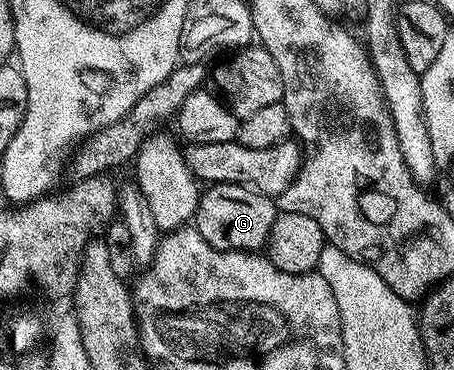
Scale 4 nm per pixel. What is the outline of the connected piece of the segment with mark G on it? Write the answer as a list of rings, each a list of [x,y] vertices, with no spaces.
[[[215,183],[201,192],[192,223],[200,237],[217,251],[258,253],[269,244],[275,214],[276,203],[271,196],[249,191],[240,185]]]

